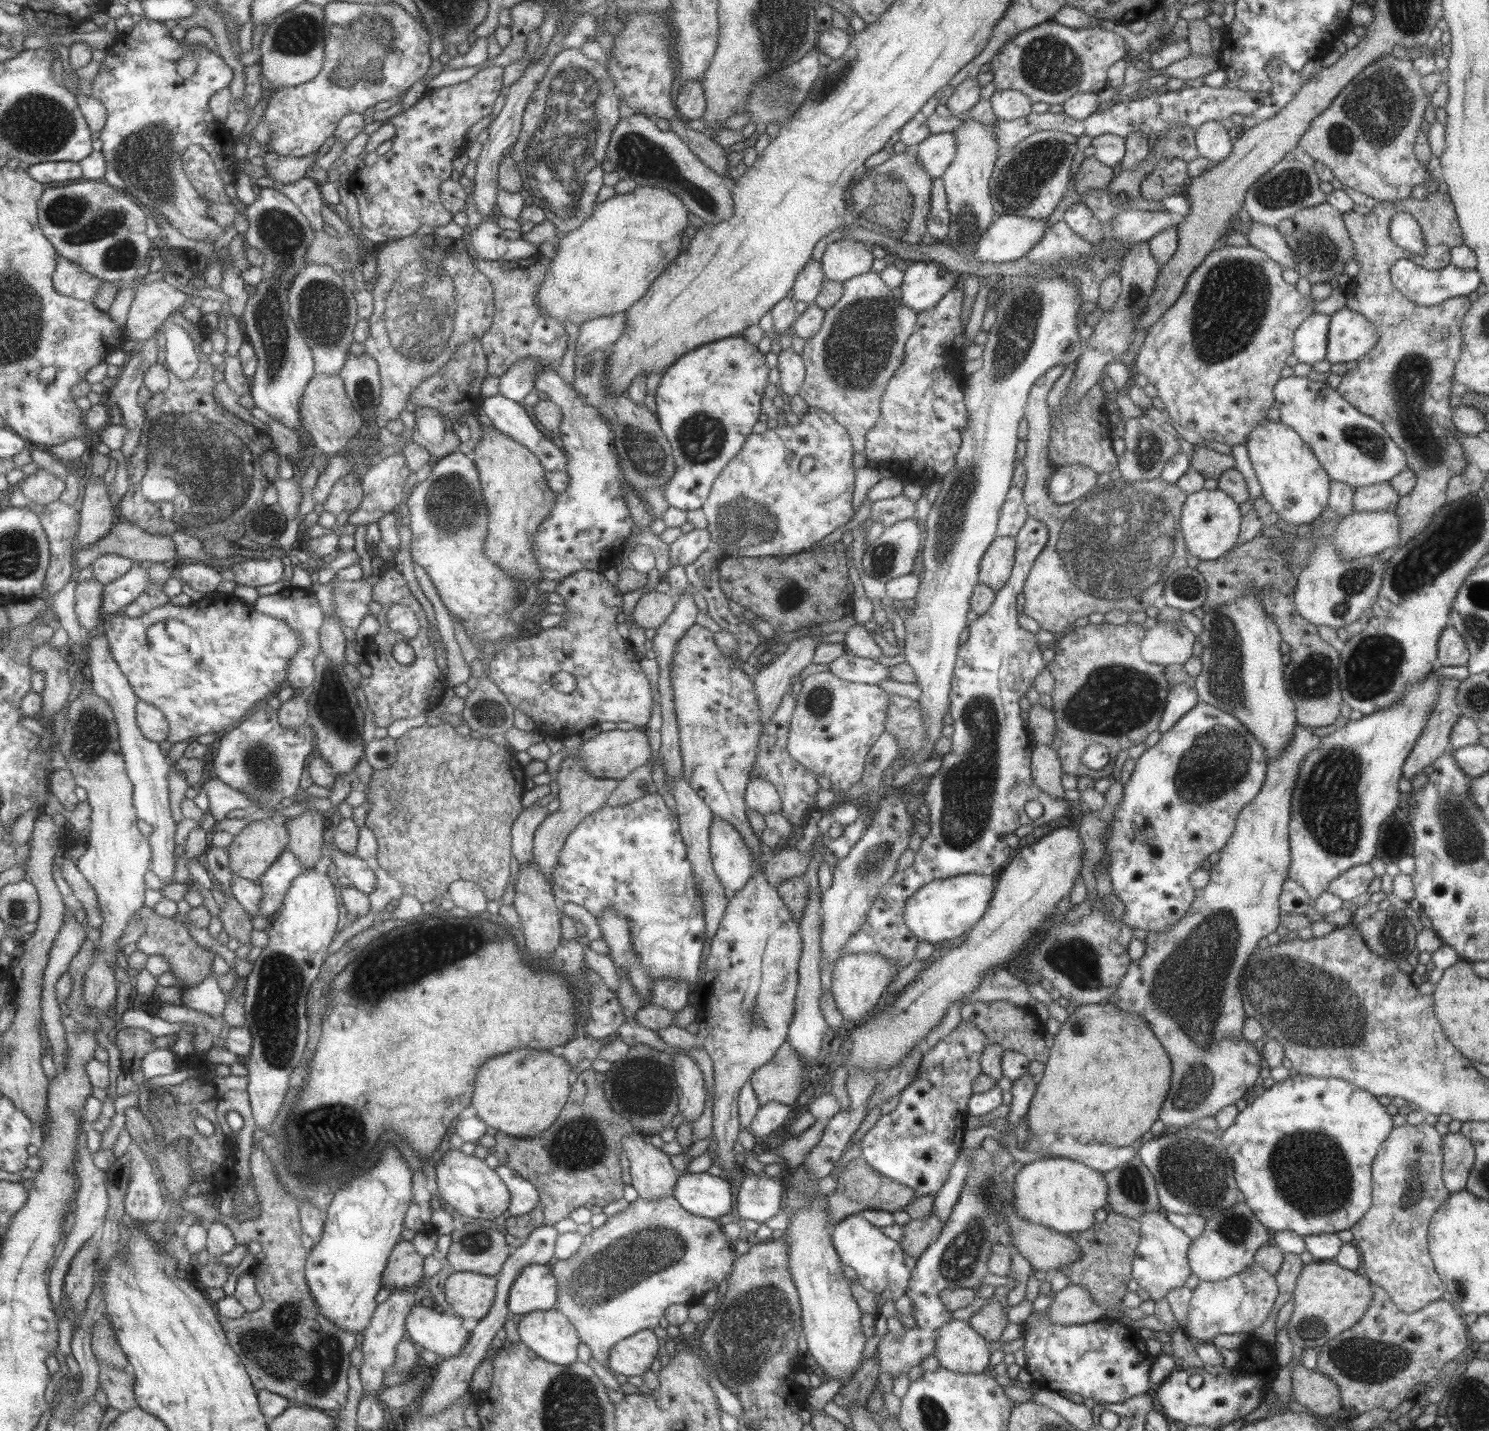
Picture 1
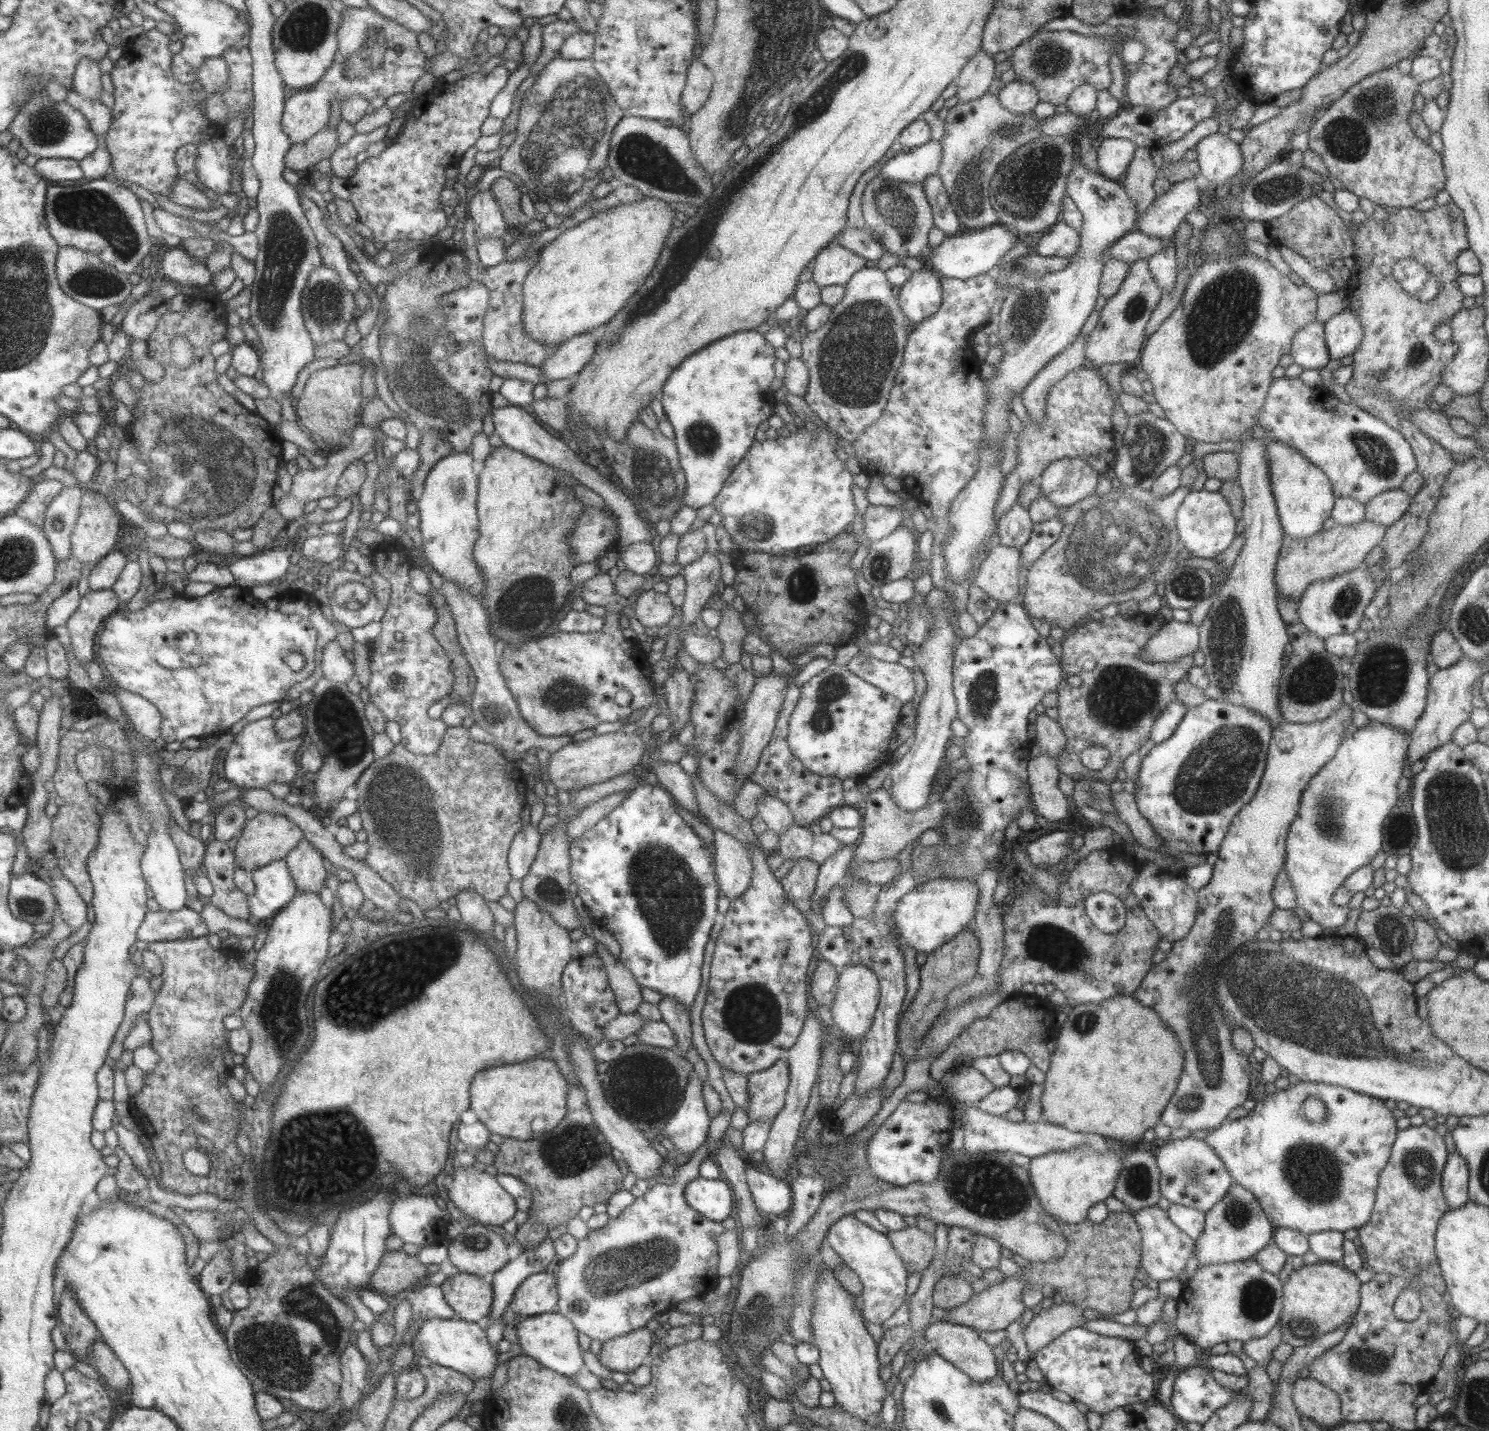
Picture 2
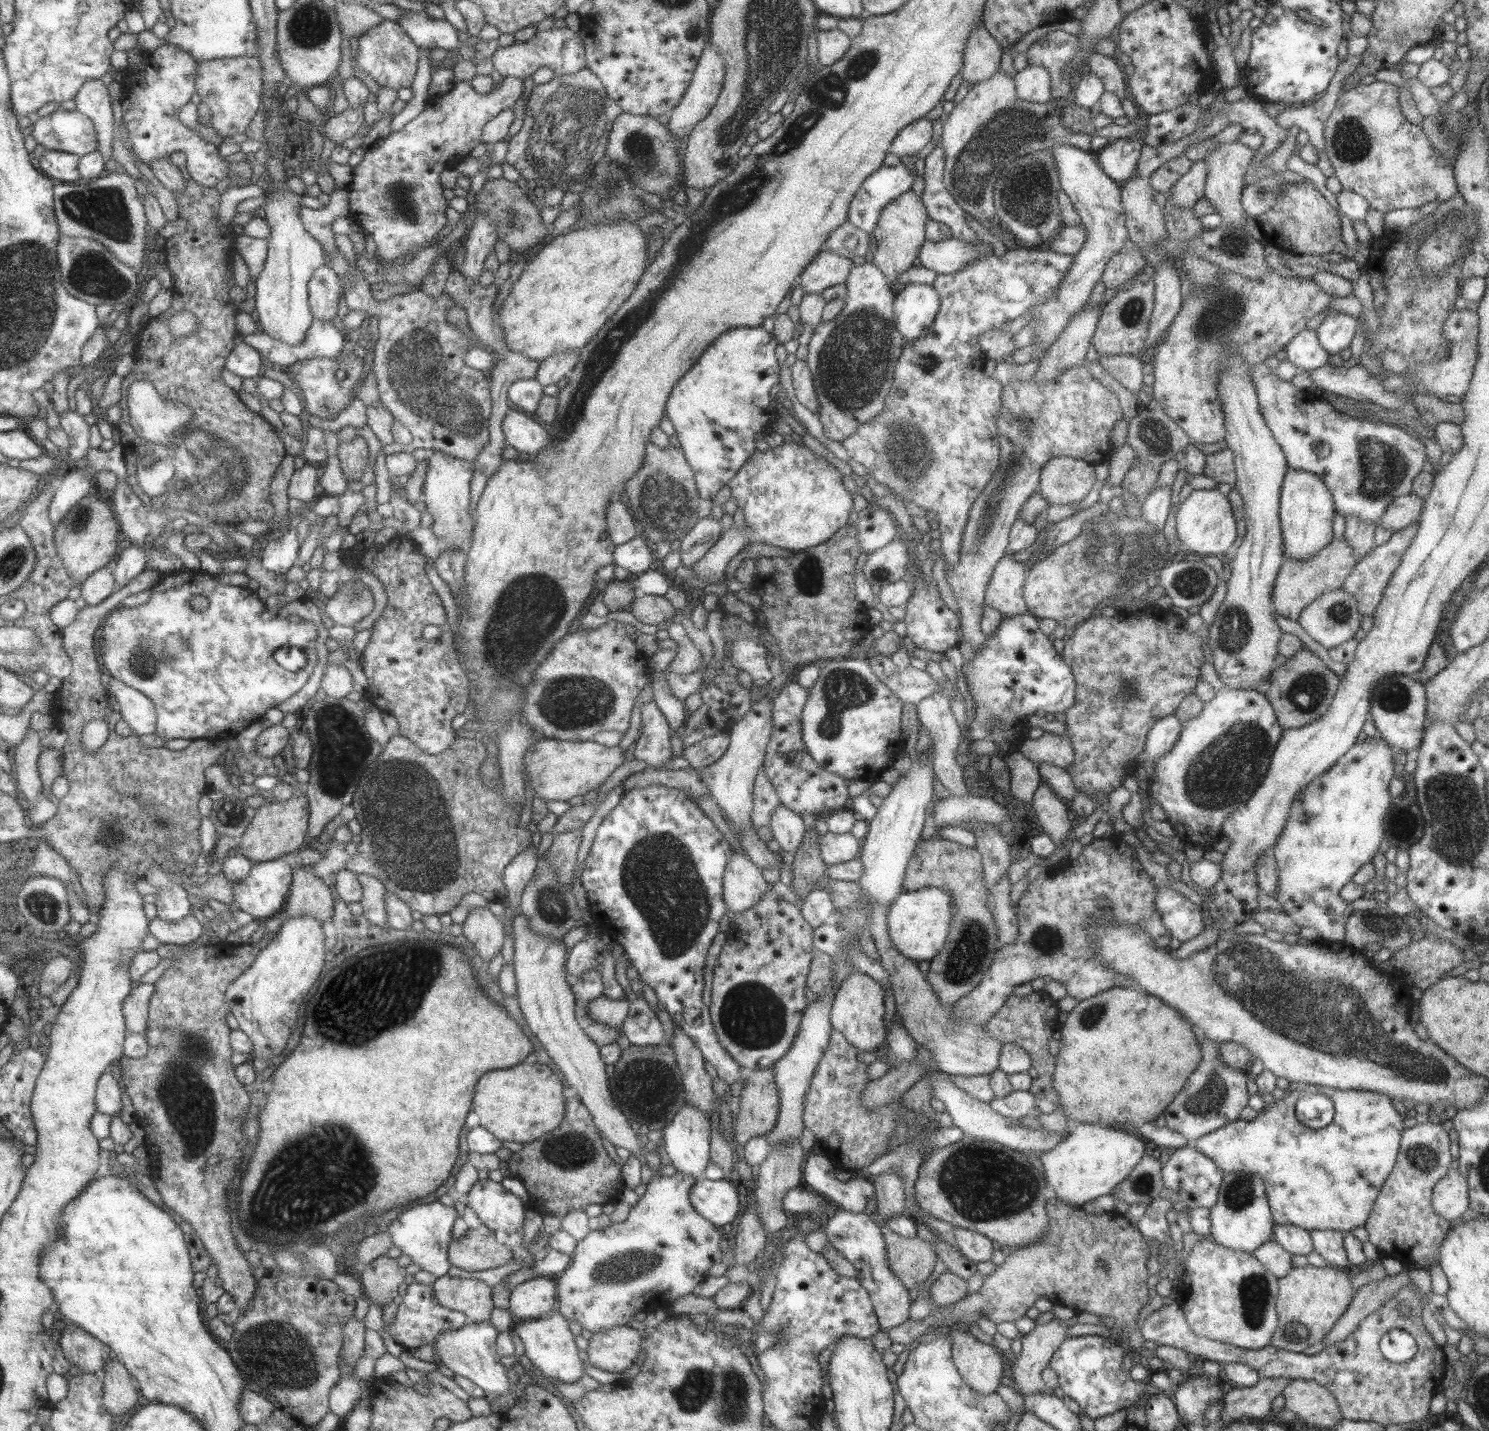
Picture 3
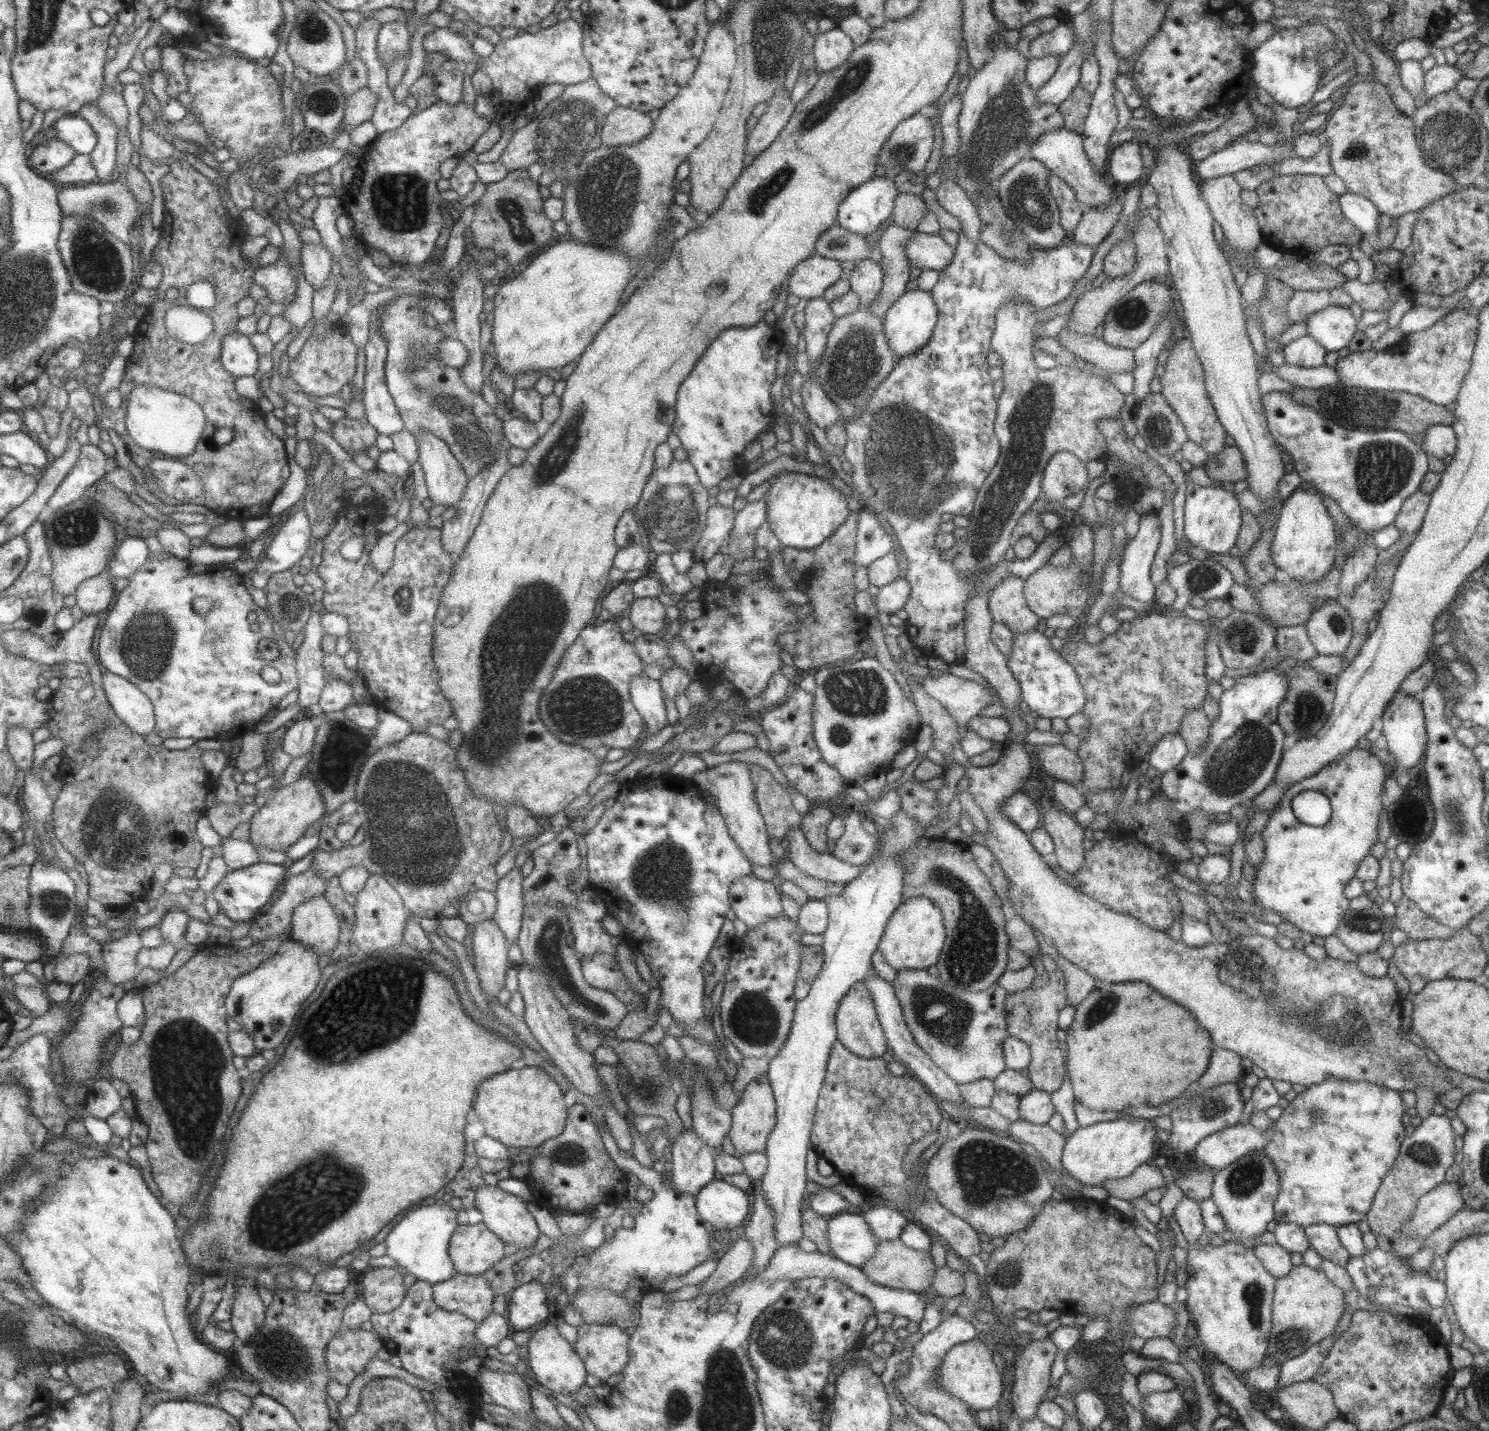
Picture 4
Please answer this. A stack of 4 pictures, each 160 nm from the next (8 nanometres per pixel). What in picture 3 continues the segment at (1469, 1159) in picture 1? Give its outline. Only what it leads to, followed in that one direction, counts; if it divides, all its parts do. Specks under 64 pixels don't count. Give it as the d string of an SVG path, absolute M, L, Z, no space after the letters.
M1449 1168L1447 1174L1433 1186L1431 1206L1435 1214L1450 1223L1469 1213L1468 1184L1456 1168Z

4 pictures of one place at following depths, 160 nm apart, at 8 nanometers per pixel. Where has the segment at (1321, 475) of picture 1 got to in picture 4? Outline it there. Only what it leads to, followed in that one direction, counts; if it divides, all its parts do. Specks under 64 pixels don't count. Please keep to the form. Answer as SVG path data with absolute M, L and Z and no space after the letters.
M1302 480L1291 495L1282 500L1269 549L1272 564L1291 578L1308 583L1318 581L1333 566L1337 548L1333 526L1333 519L1321 501L1321 494L1313 484Z

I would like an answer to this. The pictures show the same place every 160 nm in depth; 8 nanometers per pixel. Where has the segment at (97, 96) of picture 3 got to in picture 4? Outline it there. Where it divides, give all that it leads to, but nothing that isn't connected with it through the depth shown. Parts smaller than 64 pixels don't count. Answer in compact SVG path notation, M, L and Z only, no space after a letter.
M97 101L84 104L77 114L88 120L98 132L98 146L91 156L98 170L100 182L109 183L119 174L117 163L120 128L102 111Z

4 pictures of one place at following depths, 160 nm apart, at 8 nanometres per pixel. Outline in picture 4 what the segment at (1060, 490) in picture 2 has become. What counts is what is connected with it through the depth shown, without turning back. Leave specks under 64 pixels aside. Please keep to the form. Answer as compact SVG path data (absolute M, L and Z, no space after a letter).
M1057 452L1044 468L1038 499L1061 502L1087 486L1085 463L1071 453Z

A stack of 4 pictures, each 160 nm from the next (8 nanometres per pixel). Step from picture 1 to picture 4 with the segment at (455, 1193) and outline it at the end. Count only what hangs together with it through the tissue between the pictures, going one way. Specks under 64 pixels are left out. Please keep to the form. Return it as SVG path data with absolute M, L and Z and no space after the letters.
M483 1185L475 1191L474 1207L482 1214L482 1223L504 1244L518 1248L519 1254L530 1253L531 1245L535 1243L539 1229L533 1216L525 1209L526 1202L518 1196L499 1188L497 1185Z

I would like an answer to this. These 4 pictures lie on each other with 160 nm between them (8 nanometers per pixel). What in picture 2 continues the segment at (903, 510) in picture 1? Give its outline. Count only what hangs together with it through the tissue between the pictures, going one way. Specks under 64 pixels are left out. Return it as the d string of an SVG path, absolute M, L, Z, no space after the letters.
M868 505L862 516L864 536L869 541L878 541L901 524L904 512L897 507Z

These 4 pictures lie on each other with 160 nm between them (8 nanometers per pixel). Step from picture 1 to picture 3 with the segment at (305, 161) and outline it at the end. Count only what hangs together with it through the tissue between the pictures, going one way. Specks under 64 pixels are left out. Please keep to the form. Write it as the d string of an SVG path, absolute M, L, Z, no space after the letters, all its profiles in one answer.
M363 106L355 108L347 107L345 111L339 114L329 114L326 117L326 125L324 126L324 136L337 144L346 144L360 127L364 124Z

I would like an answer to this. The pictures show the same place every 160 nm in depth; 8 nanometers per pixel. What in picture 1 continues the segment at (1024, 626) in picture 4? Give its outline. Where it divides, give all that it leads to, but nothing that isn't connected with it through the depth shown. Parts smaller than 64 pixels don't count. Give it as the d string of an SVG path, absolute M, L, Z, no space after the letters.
M996 536L992 541L979 563L978 582L996 591L1010 575L1016 545L1012 536Z

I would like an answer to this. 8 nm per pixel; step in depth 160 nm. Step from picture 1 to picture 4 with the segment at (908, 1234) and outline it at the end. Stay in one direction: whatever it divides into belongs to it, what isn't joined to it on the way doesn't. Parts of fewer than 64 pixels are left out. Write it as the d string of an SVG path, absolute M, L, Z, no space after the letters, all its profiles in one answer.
M898 1238L893 1240L880 1240L875 1247L875 1252L861 1270L865 1276L879 1286L885 1288L907 1290L922 1294L932 1283L937 1266L933 1264L931 1255L925 1251L909 1248Z

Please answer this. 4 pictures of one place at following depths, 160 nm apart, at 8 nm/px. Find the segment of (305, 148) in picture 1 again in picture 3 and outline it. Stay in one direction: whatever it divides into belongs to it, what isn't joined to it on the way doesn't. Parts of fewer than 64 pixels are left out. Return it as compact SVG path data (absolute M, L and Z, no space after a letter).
M384 20L379 24L353 34L357 38L357 52L352 60L352 69L361 69L379 85L395 91L405 87L410 88L417 69L417 60L420 56L419 48L397 21Z

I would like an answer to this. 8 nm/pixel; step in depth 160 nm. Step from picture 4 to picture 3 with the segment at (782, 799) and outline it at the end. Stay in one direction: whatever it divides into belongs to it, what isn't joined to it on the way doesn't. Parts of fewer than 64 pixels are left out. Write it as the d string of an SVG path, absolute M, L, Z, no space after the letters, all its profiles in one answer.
M762 769L757 771L752 788L752 809L750 812L751 826L755 830L760 826L768 826L770 812L781 805L773 785L769 782Z

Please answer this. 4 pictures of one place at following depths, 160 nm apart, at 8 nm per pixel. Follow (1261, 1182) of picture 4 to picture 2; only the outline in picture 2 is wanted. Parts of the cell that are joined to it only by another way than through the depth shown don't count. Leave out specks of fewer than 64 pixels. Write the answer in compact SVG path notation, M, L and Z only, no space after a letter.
M1233 1182L1226 1195L1204 1212L1202 1231L1194 1240L1194 1256L1198 1264L1205 1265L1253 1258L1271 1242L1274 1229L1251 1192Z

